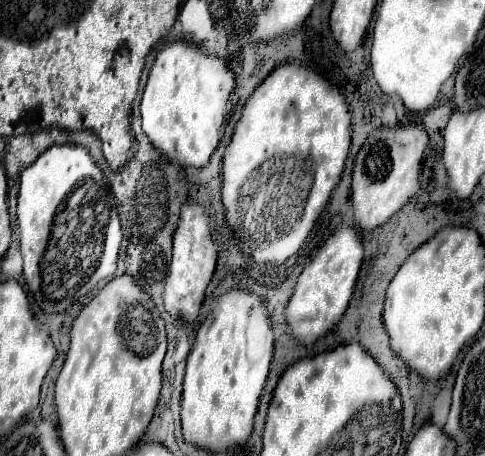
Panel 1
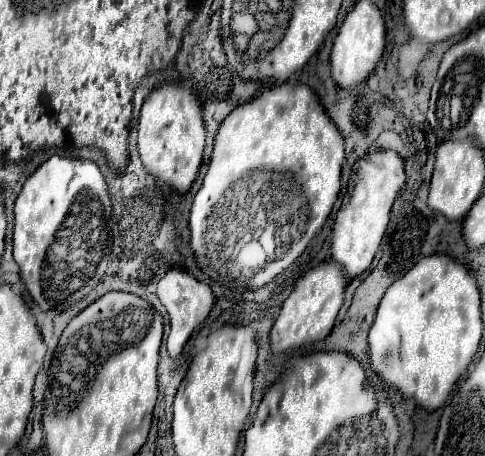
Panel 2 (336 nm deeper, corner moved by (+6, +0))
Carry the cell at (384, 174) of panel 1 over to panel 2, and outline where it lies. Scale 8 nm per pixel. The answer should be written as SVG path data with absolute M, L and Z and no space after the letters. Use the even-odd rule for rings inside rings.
M391 150L369 152L365 158L355 162L355 182L347 192L333 224L333 242L331 242L331 258L341 264L345 276L353 280L361 272L365 272L379 248L379 242L389 224L389 212L397 192L405 182L403 160Z

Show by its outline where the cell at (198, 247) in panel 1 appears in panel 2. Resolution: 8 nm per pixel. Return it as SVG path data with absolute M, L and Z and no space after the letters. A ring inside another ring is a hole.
M169 270L157 284L157 296L163 302L169 318L171 318L171 332L167 338L167 350L169 356L175 358L181 354L185 342L191 338L193 330L209 316L213 304L215 304L215 296L211 292L211 288L207 284L201 284L199 280L195 280L193 276L189 276L183 270Z

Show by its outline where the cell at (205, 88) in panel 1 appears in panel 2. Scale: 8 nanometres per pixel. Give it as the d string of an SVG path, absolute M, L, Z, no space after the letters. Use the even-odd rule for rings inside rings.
M163 84L147 96L137 124L137 148L143 166L151 176L161 178L179 194L189 192L197 178L205 148L203 114L189 84Z

